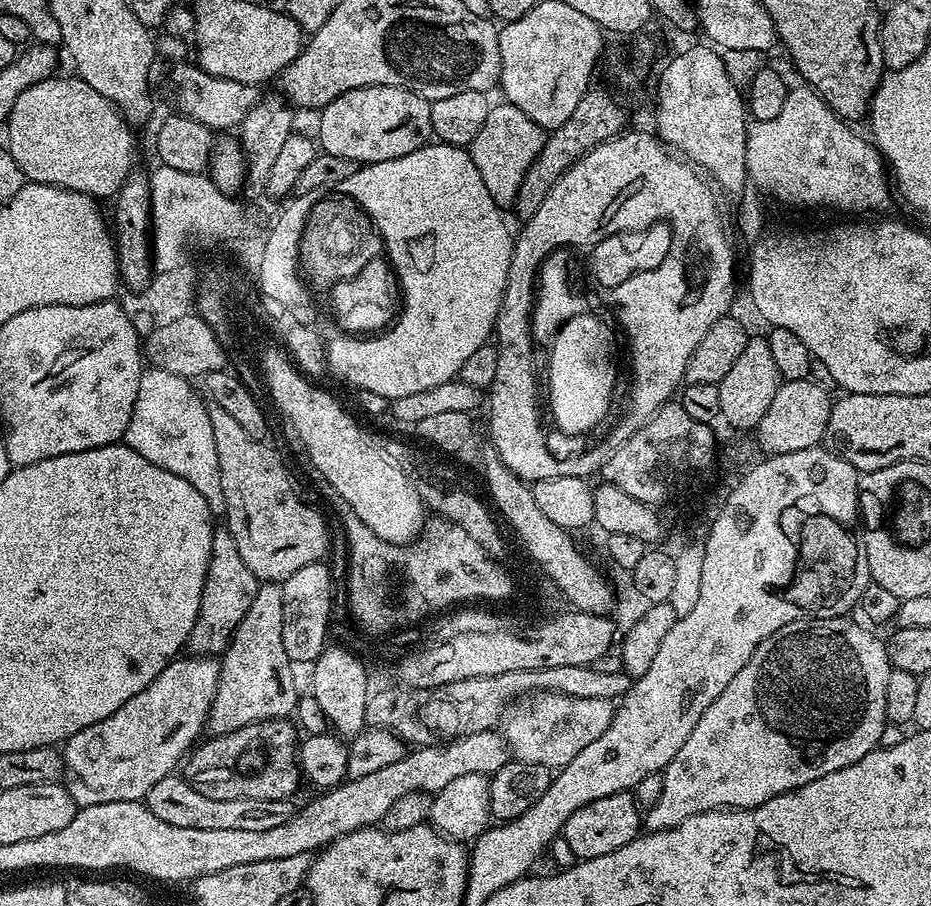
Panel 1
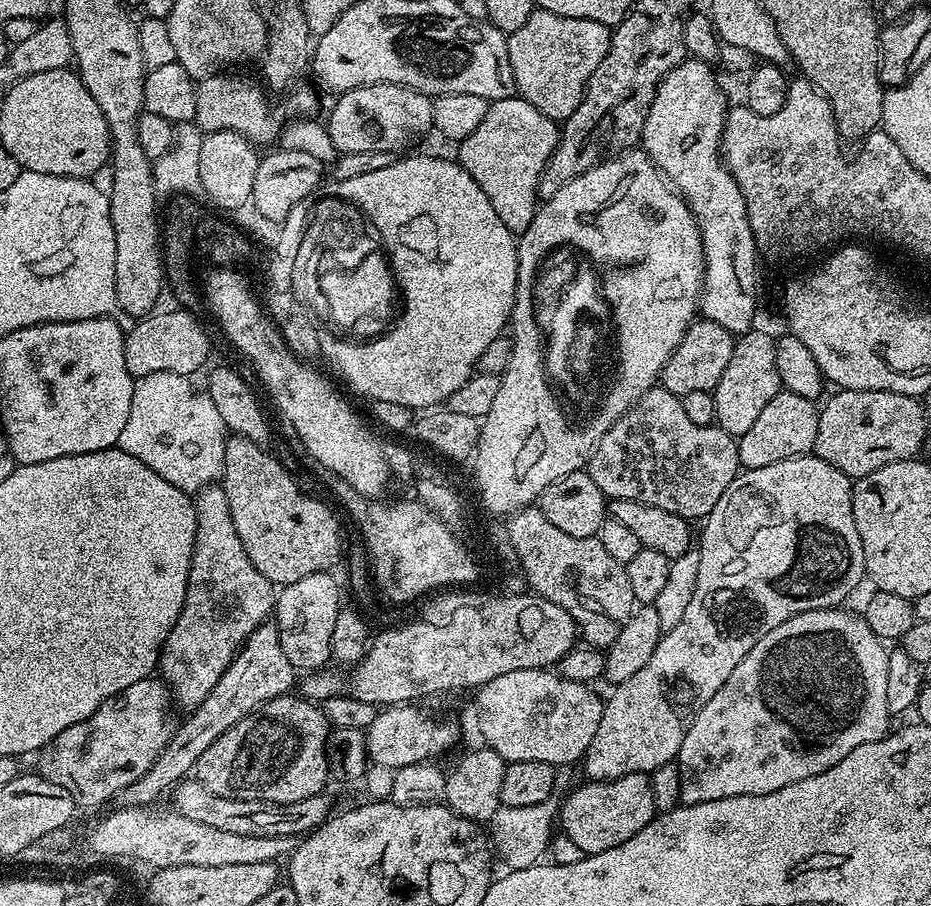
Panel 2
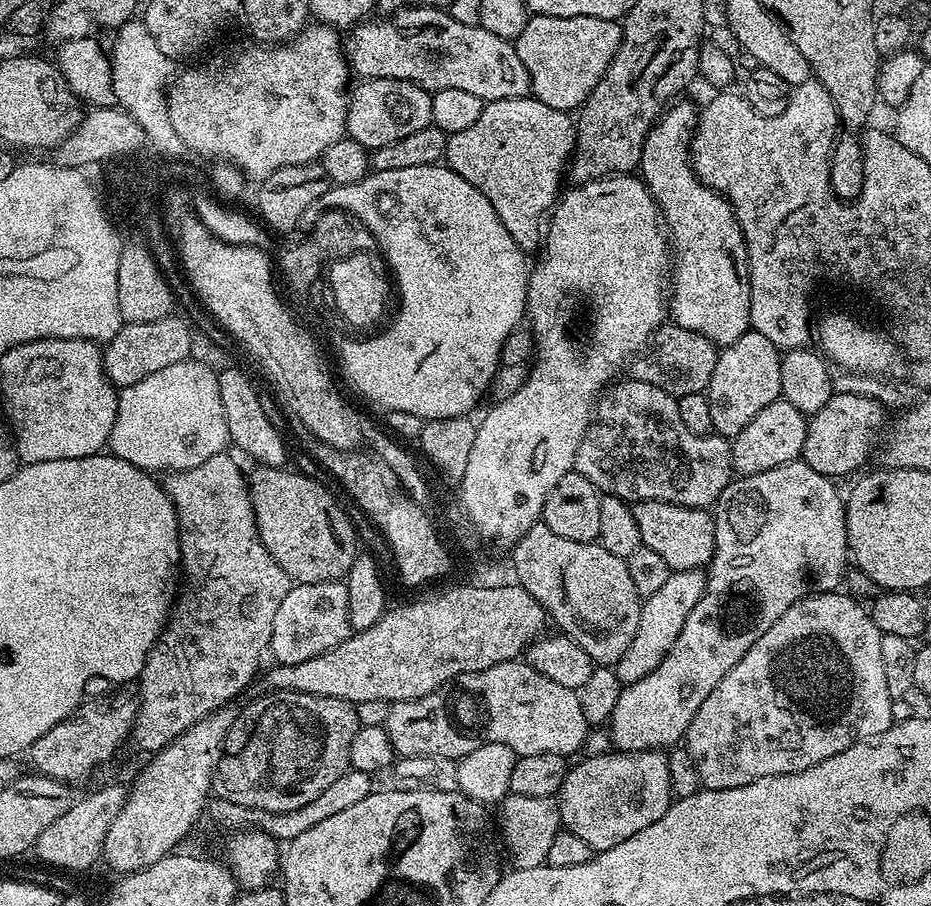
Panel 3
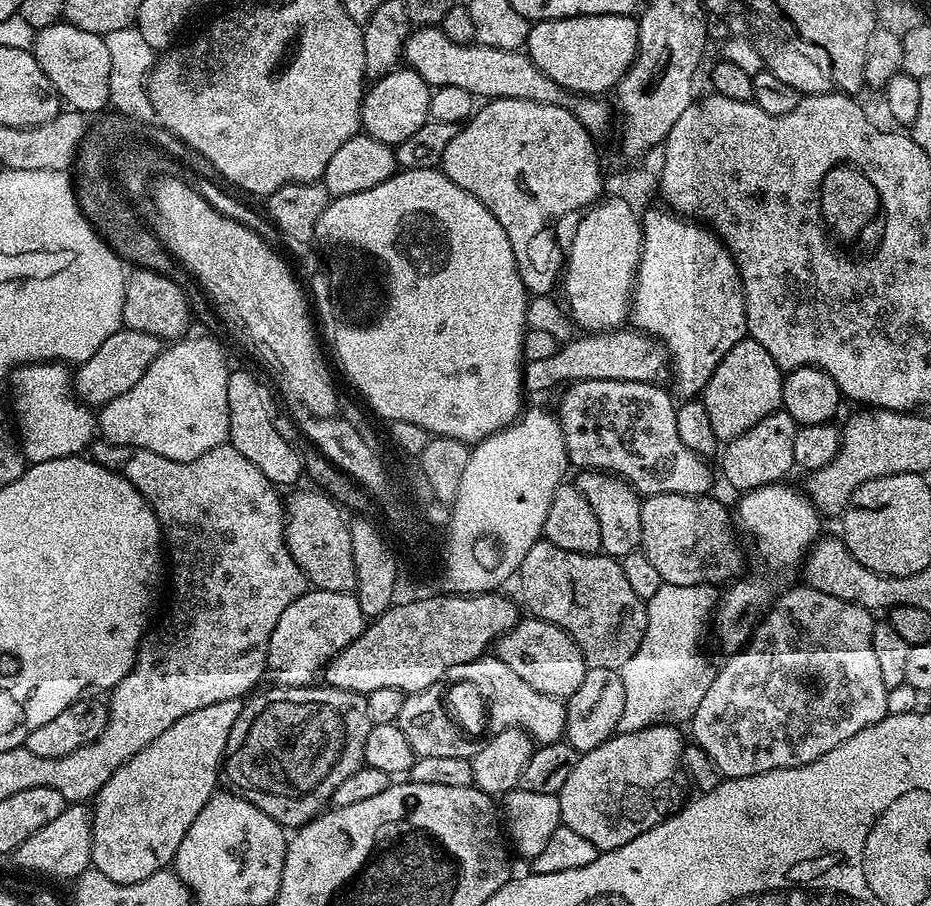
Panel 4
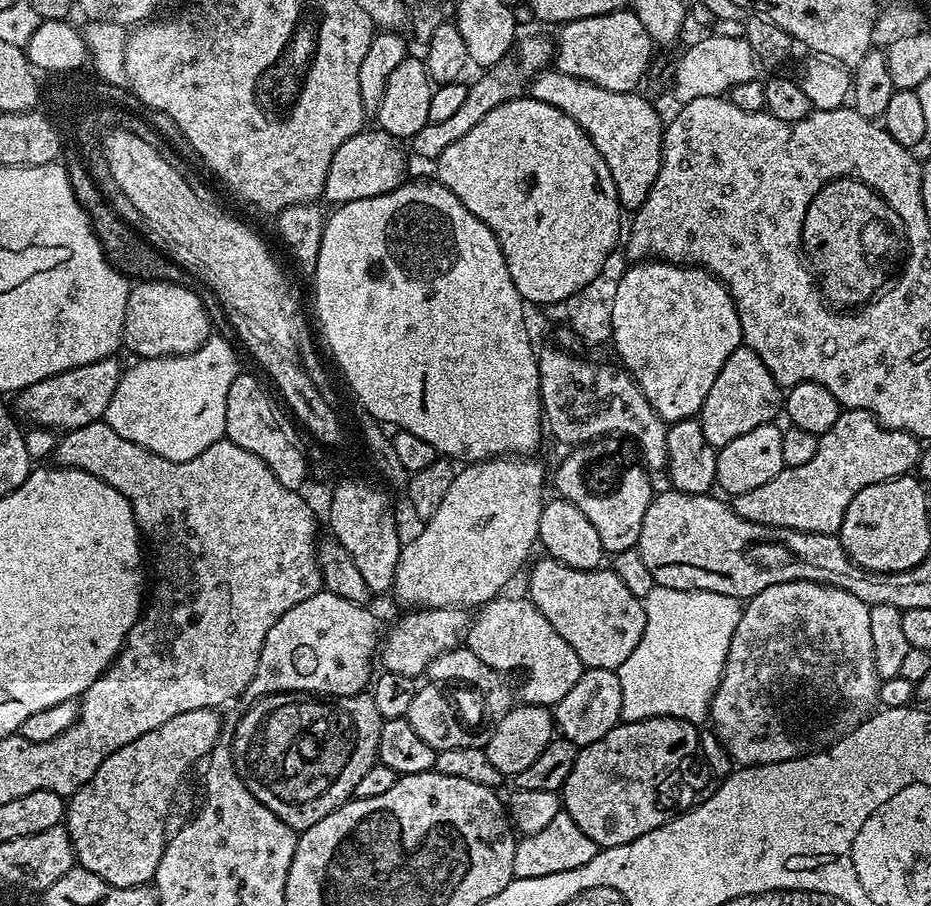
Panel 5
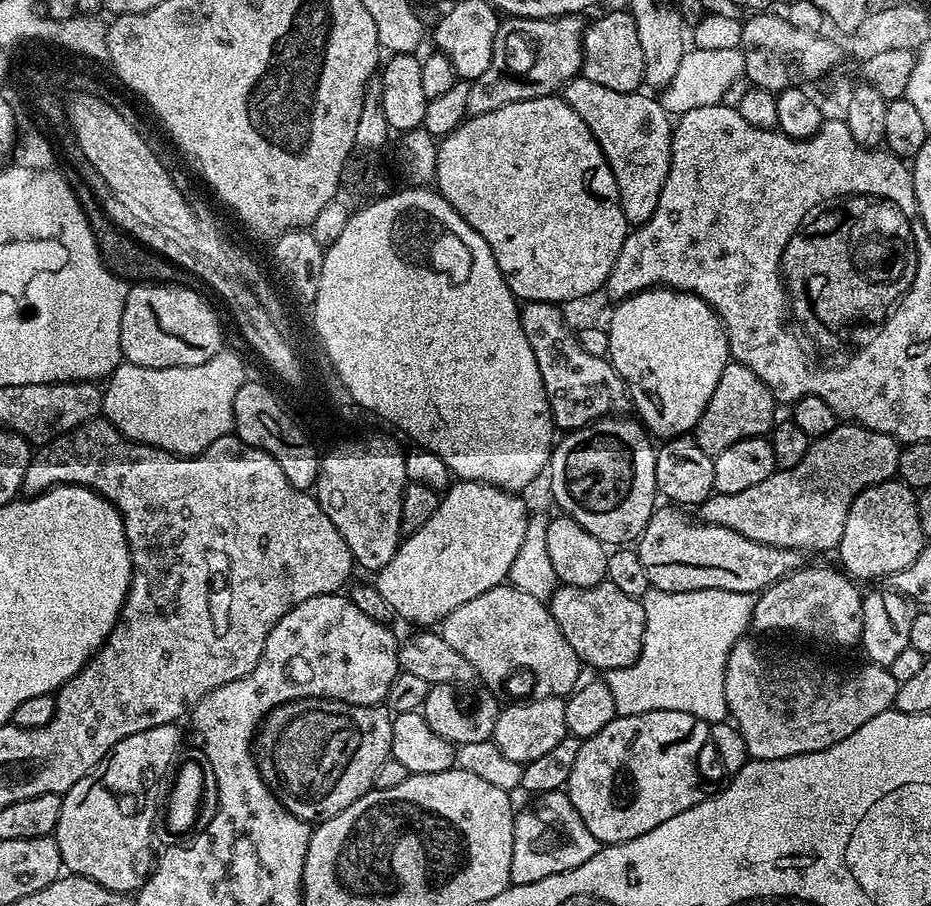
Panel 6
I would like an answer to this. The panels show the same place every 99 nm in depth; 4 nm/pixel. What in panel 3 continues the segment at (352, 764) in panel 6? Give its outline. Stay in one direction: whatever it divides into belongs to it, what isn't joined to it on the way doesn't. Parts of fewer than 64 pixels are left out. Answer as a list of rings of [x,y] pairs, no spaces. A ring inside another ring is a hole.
[[[270,692],[245,705],[240,708],[234,726],[230,726],[216,762],[212,775],[215,799],[267,812],[299,810],[306,802],[318,798],[318,794],[343,772],[349,771],[350,742],[354,742],[354,734],[361,726],[355,707],[347,700],[297,692]]]

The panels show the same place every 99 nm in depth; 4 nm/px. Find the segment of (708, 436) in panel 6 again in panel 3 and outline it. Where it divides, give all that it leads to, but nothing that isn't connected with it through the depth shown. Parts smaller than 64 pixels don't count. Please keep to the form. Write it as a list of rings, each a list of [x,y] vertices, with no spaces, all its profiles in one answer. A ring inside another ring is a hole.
[[[749,330],[738,338],[738,342],[719,349],[714,374],[710,374],[710,382],[706,395],[710,402],[710,422],[715,435],[731,438],[770,402],[781,399],[782,370],[780,369],[781,349],[765,338],[763,334]]]

